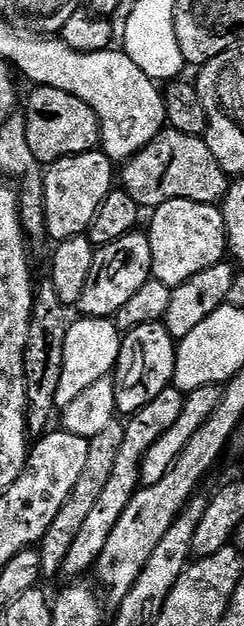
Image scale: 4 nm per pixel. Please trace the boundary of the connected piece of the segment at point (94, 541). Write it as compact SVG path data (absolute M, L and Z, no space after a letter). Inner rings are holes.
M169 387L166 391L162 391L162 395L150 399L150 403L146 403L146 407L142 407L127 418L124 425L122 449L118 451L118 459L114 462L114 469L110 471L110 479L107 480L102 495L98 495L98 503L94 503L90 515L86 518L86 523L82 523L82 529L78 531L74 544L70 547L70 552L66 554L66 563L62 570L65 578L67 576L72 577L68 579L83 578L80 576L87 569L89 572L95 566L102 547L106 547L106 538L110 535L110 531L114 531L114 523L118 523L122 511L126 511L126 503L130 503L136 490L141 488L140 464L146 451L150 451L152 444L158 439L162 439L162 435L166 435L166 431L170 431L170 427L174 427L174 423L178 423L178 415L182 415L184 398L185 394L181 393L179 389Z

